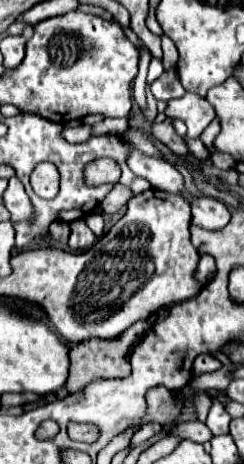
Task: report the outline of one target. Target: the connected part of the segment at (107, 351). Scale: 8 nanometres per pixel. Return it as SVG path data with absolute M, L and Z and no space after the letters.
M142 320L142 324L136 324L126 334L122 334L122 340L108 340L108 342L106 340L86 340L86 342L72 346L70 348L72 376L68 378L66 390L74 394L74 392L82 390L94 378L126 378L126 376L130 376L130 362L128 362L126 354L150 326L152 326L150 320Z

